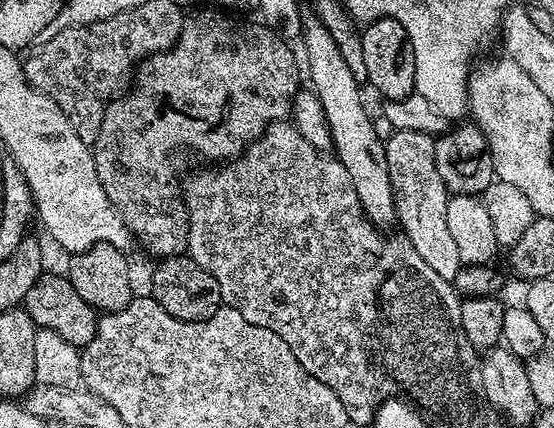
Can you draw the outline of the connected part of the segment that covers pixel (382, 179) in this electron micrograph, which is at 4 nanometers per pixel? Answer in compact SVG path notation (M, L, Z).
M306 16L305 26L301 29L301 37L305 40L305 53L313 57L313 85L311 92L321 99L323 113L329 124L329 134L333 140L332 152L338 161L347 167L347 175L351 175L351 183L355 183L355 191L359 195L359 203L374 225L386 227L397 220L397 208L393 205L393 188L391 175L386 173L387 155L385 141L375 131L373 121L367 110L361 106L362 86L354 81L351 67L343 63L343 55L330 40L331 31L323 27L319 18Z

